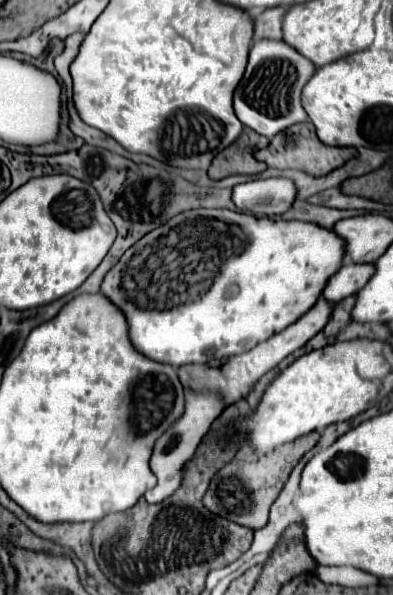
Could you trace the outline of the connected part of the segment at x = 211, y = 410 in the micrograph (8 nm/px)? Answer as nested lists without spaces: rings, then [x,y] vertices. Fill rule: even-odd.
[[[186,391],[184,415],[158,439],[158,443],[154,447],[154,453],[152,453],[152,459],[150,459],[150,469],[158,477],[158,485],[144,493],[148,503],[160,503],[178,489],[178,485],[182,481],[184,463],[188,459],[192,459],[192,455],[198,449],[202,437],[208,433],[212,421],[222,413],[222,401],[218,401],[218,399],[220,397],[214,397],[214,393],[188,393]]]

